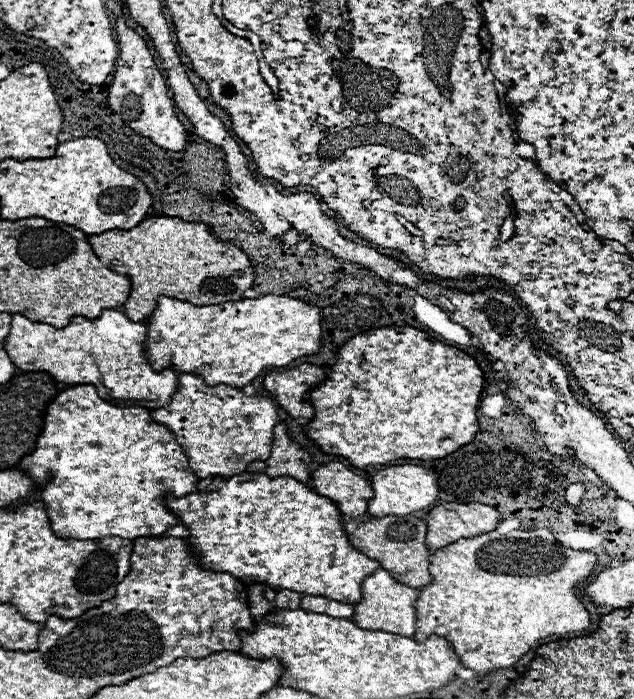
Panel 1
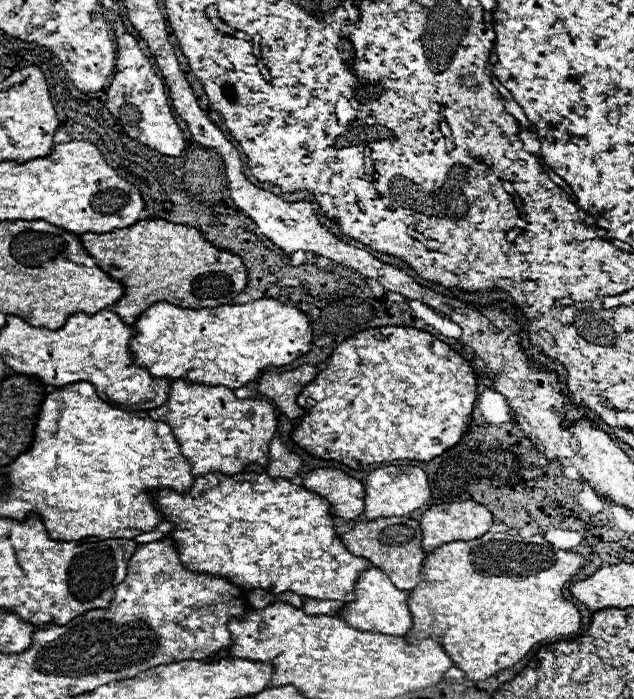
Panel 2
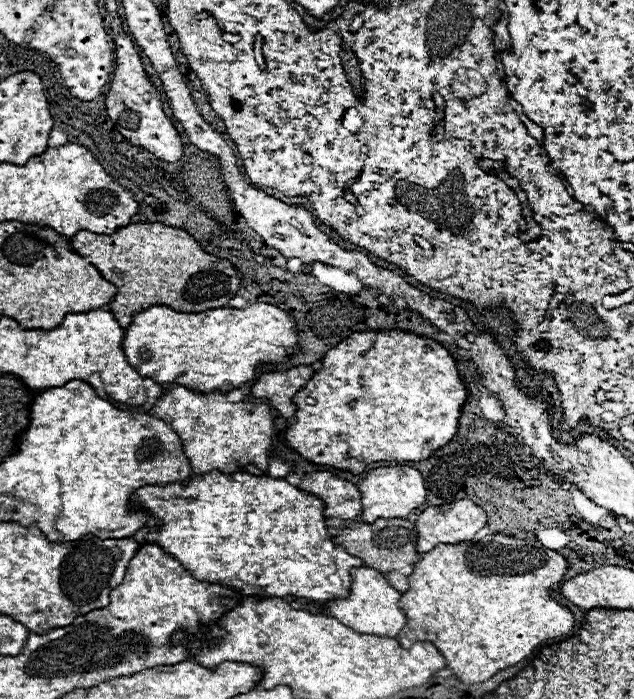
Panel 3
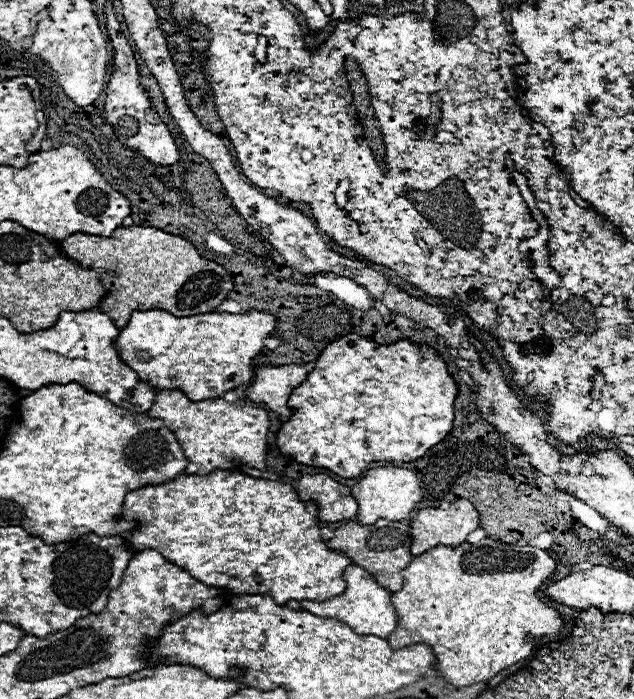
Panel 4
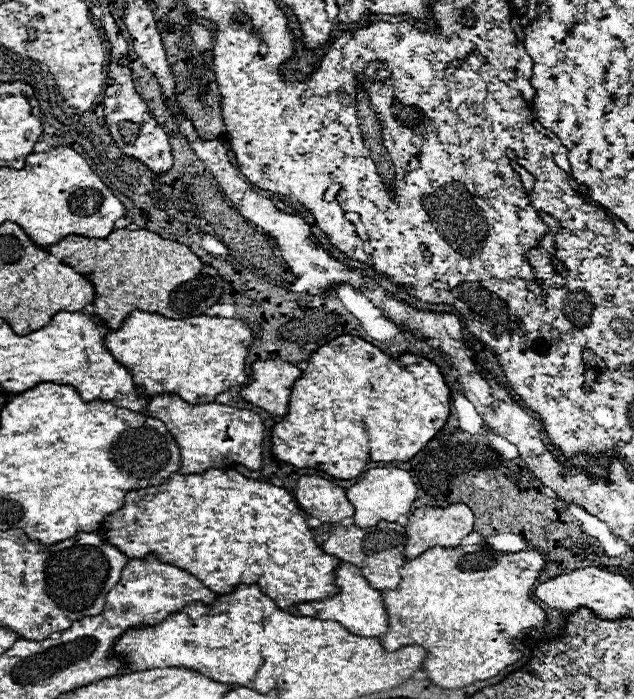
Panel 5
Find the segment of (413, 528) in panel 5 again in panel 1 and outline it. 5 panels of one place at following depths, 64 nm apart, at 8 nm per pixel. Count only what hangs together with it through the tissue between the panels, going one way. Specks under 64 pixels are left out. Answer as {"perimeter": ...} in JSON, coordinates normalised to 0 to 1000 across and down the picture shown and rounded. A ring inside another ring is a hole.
{"perimeter":[[[703,718],[681,727],[672,738],[672,781],[678,787],[691,787],[726,770],[748,770],[782,758],[785,747],[789,735],[767,721]]]}

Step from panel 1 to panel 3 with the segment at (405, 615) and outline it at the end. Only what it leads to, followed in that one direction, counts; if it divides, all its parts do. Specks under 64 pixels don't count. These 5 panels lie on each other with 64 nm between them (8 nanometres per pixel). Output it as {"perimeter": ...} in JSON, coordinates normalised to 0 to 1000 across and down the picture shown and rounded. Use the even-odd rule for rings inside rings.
{"perimeter":[[[574,810],[555,813],[552,824],[555,824],[555,835],[552,835],[549,856],[517,858],[508,870],[508,878],[543,890],[549,898],[555,898],[568,907],[593,907],[593,910],[621,913],[640,893],[634,873],[625,867],[625,861],[631,858],[631,847],[625,847],[618,838],[612,838],[612,833],[587,813],[574,813]]]}

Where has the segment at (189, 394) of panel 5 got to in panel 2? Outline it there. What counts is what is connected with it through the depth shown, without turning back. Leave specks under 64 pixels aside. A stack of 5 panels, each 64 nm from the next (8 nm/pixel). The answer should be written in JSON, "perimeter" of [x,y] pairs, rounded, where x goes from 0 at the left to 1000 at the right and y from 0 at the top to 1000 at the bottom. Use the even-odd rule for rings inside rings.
{"perimeter":[[[429,426],[401,429],[394,435],[356,435],[341,441],[297,443],[278,441],[265,432],[246,432],[211,461],[211,478],[205,484],[205,504],[211,506],[211,521],[233,529],[243,541],[297,544],[303,549],[325,552],[356,552],[363,558],[382,555],[385,549],[407,541],[410,529],[420,524],[451,524],[464,518],[476,504],[486,504],[492,492],[489,458],[461,435],[448,435]]]}

